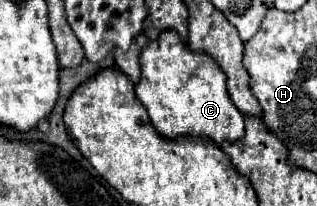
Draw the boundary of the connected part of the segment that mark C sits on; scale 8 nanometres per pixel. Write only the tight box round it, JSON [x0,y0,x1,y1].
[136,30,244,146]

